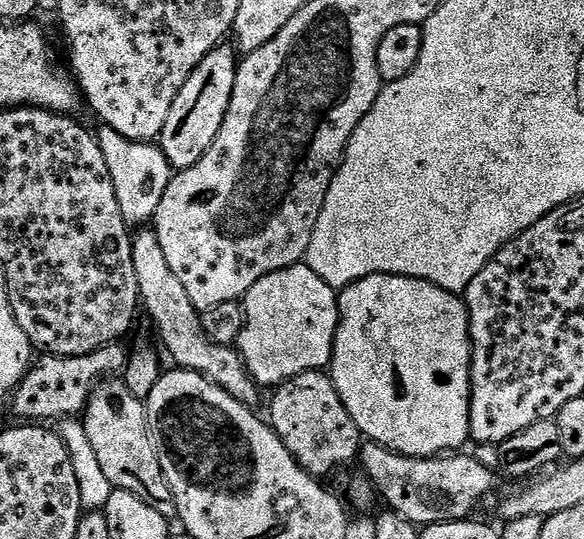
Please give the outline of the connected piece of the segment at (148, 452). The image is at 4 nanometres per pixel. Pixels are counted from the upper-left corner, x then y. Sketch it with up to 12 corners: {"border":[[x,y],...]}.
{"border":[[96,384],[82,422],[113,488],[175,520],[145,400]]}

